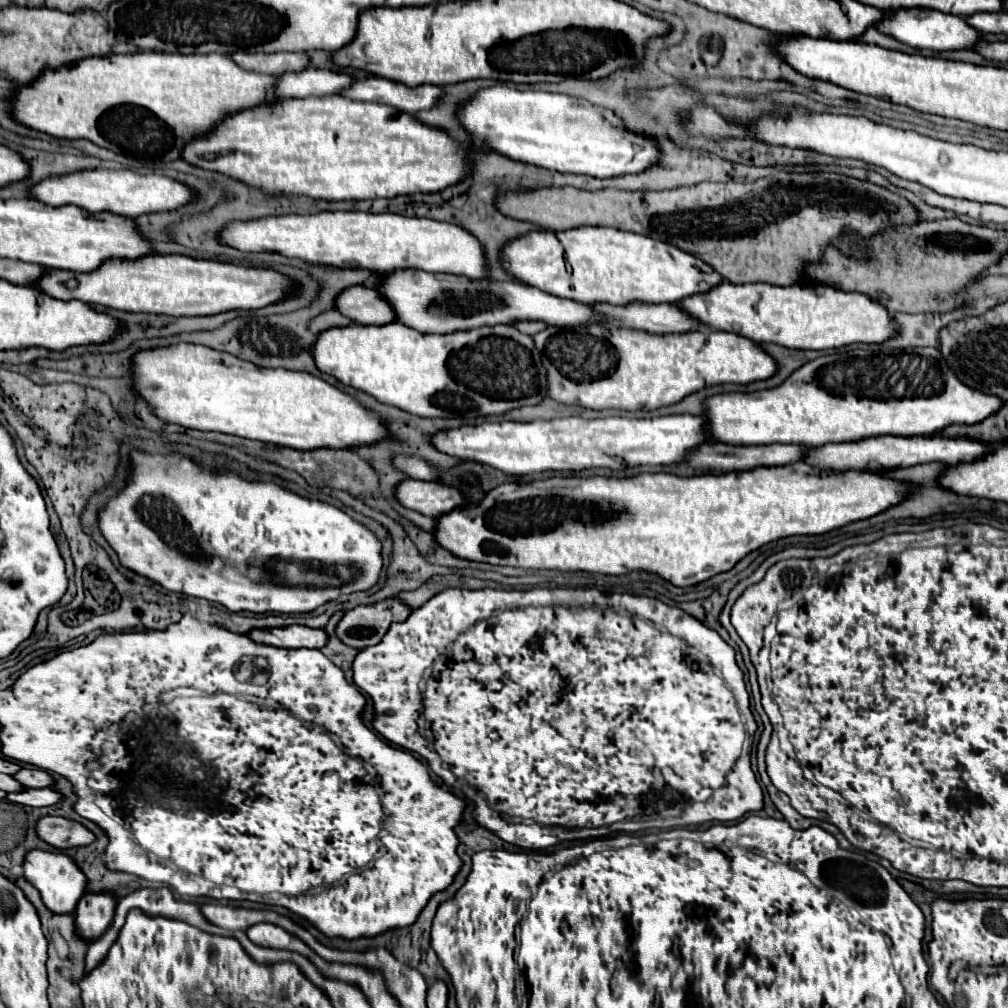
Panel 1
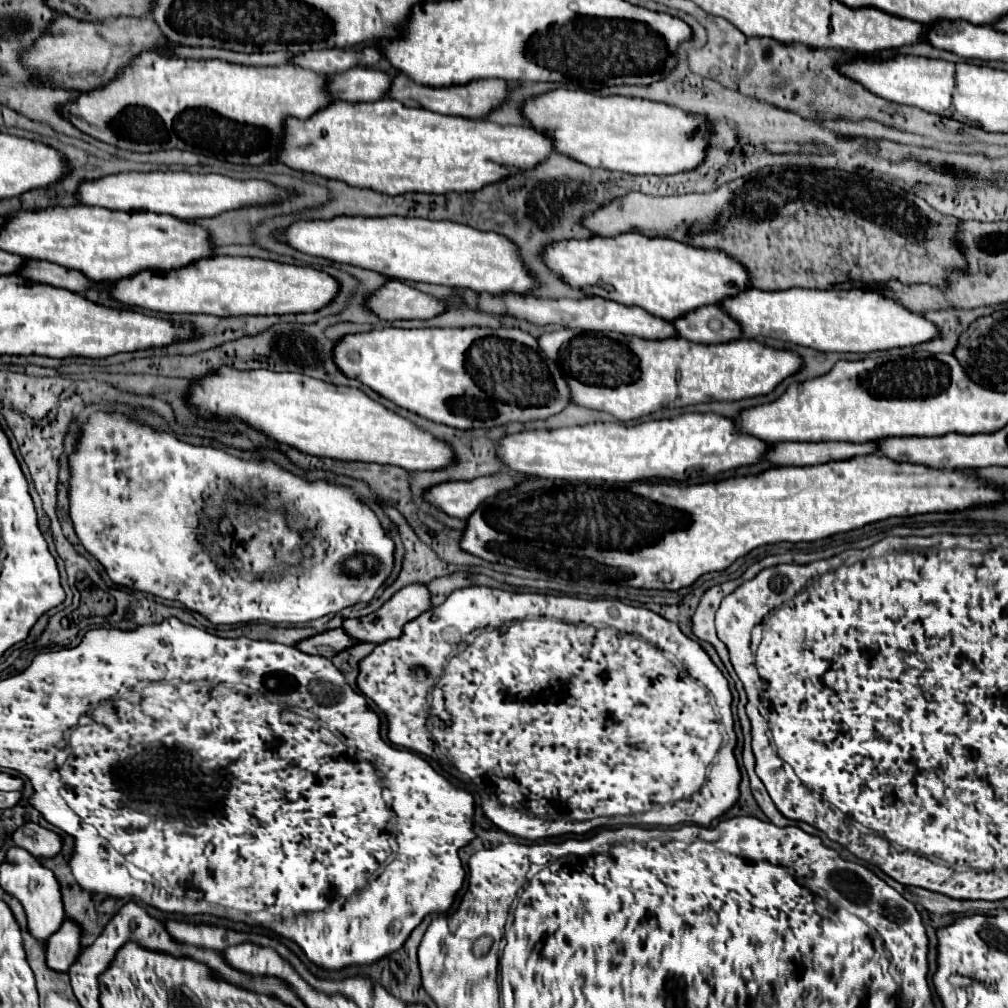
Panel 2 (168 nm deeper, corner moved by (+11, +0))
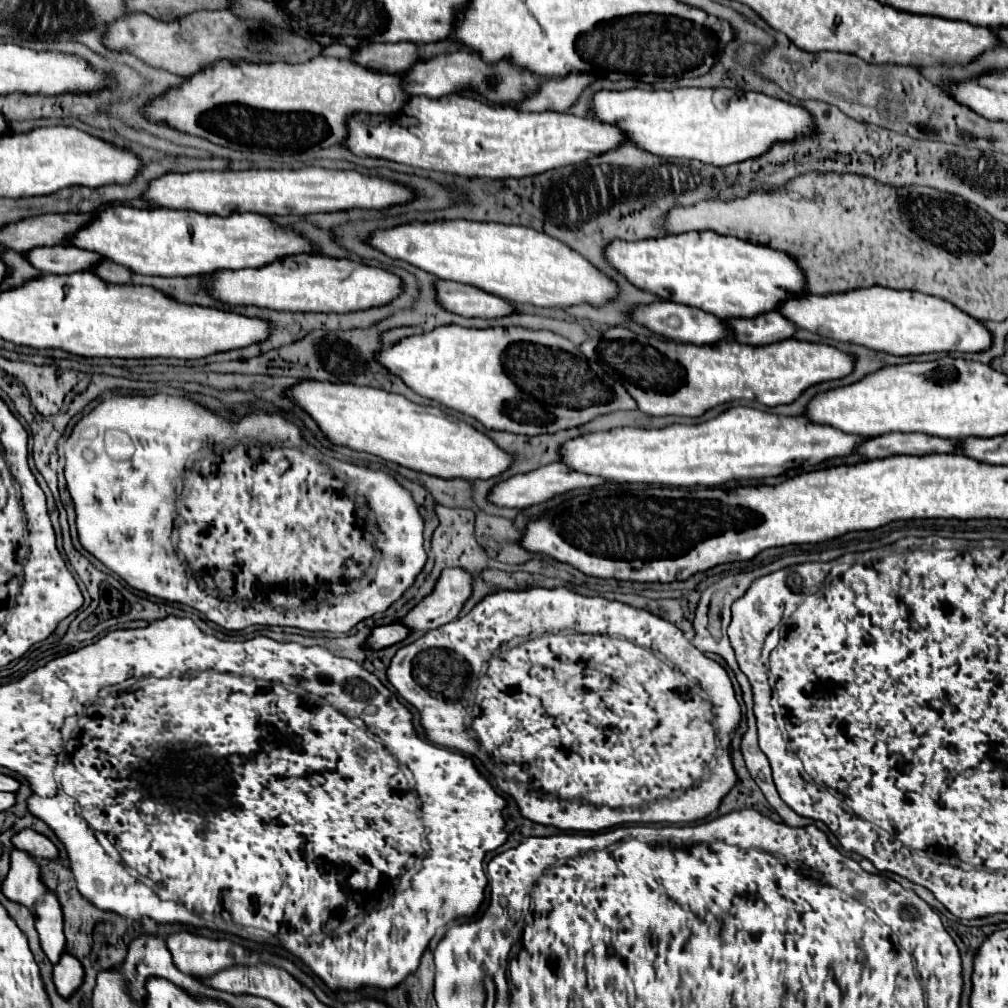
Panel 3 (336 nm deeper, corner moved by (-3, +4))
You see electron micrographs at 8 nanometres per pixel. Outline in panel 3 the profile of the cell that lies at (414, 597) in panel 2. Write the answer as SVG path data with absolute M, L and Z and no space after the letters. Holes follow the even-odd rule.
M445 569L435 591L425 597L401 623L415 631L431 631L457 619L465 601L471 597L473 581L473 573L467 573L465 569Z

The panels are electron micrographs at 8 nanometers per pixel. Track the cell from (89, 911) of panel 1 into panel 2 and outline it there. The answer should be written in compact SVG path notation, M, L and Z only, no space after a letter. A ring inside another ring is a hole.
M63 921L61 929L47 941L47 965L55 971L67 971L81 951L81 929L73 921Z

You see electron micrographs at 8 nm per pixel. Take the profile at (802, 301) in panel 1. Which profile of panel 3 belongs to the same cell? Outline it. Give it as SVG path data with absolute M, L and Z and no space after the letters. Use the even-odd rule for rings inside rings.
M885 287L859 289L835 295L795 297L781 305L779 313L793 321L799 329L813 331L821 337L865 345L891 355L921 355L939 351L981 353L993 343L991 331L969 313L943 301L941 297L917 291L895 291Z

